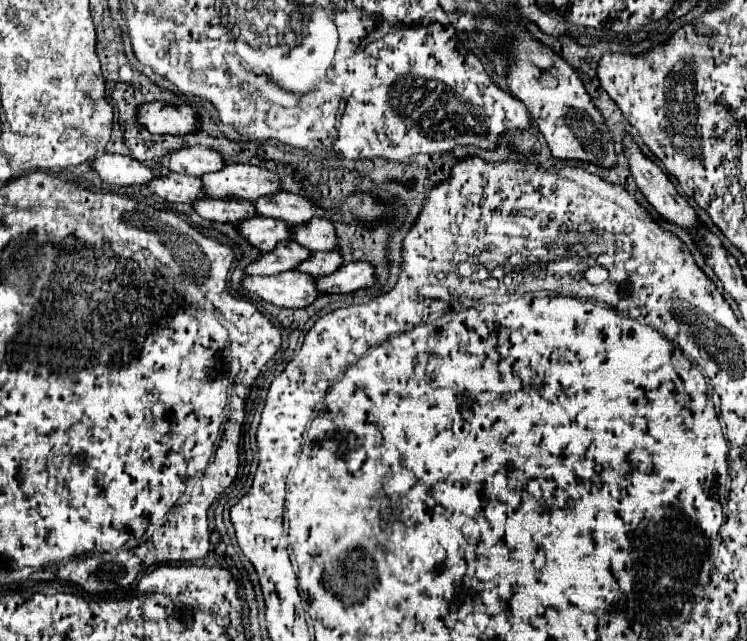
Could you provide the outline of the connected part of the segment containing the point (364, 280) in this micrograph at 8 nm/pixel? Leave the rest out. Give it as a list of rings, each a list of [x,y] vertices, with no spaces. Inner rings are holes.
[[[366,261],[346,263],[330,277],[316,279],[318,289],[324,293],[354,293],[358,289],[368,289],[374,283],[376,283],[376,269]]]

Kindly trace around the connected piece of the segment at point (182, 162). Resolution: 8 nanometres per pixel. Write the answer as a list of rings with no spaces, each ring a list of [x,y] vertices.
[[[184,147],[178,149],[170,155],[170,171],[182,173],[182,175],[192,175],[192,177],[202,177],[206,173],[214,173],[224,169],[224,159],[220,151],[210,149],[210,147]]]

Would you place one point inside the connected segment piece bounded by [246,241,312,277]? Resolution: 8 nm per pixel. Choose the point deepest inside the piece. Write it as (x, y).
(289, 256)

